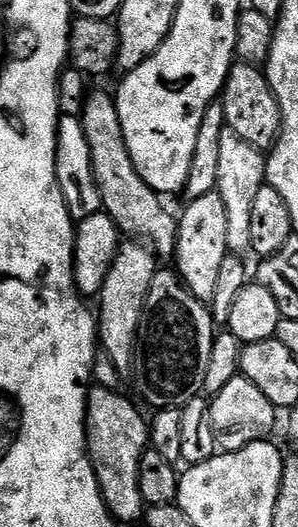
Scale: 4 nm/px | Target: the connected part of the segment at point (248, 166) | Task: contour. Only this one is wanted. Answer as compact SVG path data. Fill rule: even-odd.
M225 129L221 133L221 146L219 148L217 190L221 201L225 201L225 239L230 254L243 257L251 251L253 200L257 198L257 192L265 186L266 178L267 160L264 152L249 145L247 141L241 141L241 137L237 137L237 133Z

